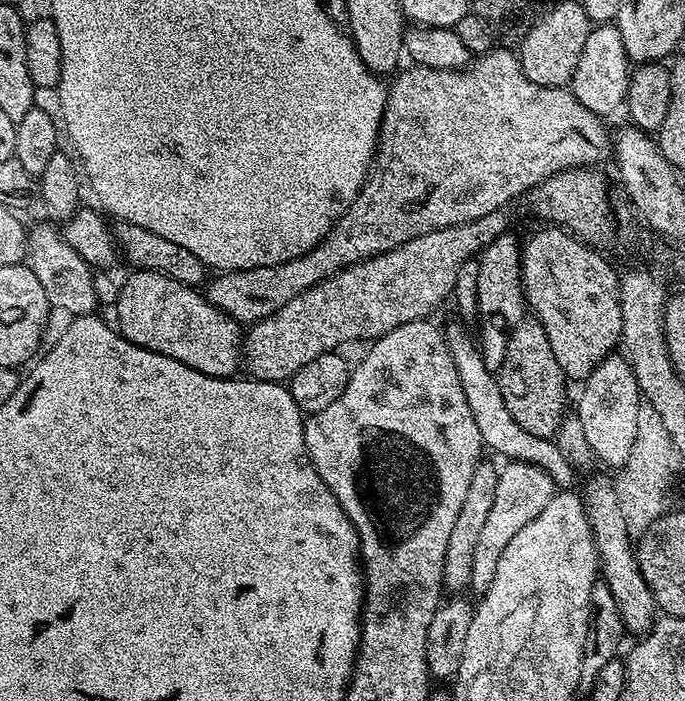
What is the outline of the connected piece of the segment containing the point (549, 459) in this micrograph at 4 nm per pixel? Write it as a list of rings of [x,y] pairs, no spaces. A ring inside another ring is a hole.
[[[463,323],[452,324],[443,329],[444,340],[450,350],[450,358],[454,358],[454,370],[458,370],[458,378],[462,386],[462,394],[466,394],[466,402],[470,405],[470,414],[474,414],[474,422],[478,425],[481,445],[500,456],[505,461],[528,463],[530,466],[542,469],[560,490],[573,487],[578,468],[571,464],[570,458],[556,445],[555,439],[530,434],[530,430],[522,430],[518,422],[506,410],[506,398],[502,398],[502,390],[497,373],[486,366],[477,341],[463,328]]]

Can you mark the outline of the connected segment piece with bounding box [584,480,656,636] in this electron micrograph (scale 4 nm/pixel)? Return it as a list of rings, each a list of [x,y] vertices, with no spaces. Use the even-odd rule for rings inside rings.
[[[594,480],[587,492],[584,492],[584,503],[586,515],[594,533],[603,583],[614,596],[625,631],[630,634],[634,633],[634,636],[643,635],[655,621],[655,600],[650,594],[646,580],[642,578],[635,552],[628,552],[624,522],[620,518],[620,512],[618,512],[618,506],[616,506],[612,494],[604,488],[604,480]]]

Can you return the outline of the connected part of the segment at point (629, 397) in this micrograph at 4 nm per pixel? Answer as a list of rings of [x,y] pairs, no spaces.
[[[613,354],[588,375],[581,388],[584,389],[580,392],[580,405],[575,406],[574,412],[582,420],[589,450],[596,460],[619,470],[631,456],[638,429],[638,410],[642,405],[642,389],[635,380],[634,370],[623,355]]]

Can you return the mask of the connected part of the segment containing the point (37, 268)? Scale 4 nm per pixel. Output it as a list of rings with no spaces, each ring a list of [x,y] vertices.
[[[55,223],[36,224],[27,229],[28,251],[26,263],[34,270],[34,278],[46,290],[46,298],[53,309],[69,312],[69,317],[91,316],[96,309],[96,288],[92,285],[93,269],[64,241],[61,229]]]

